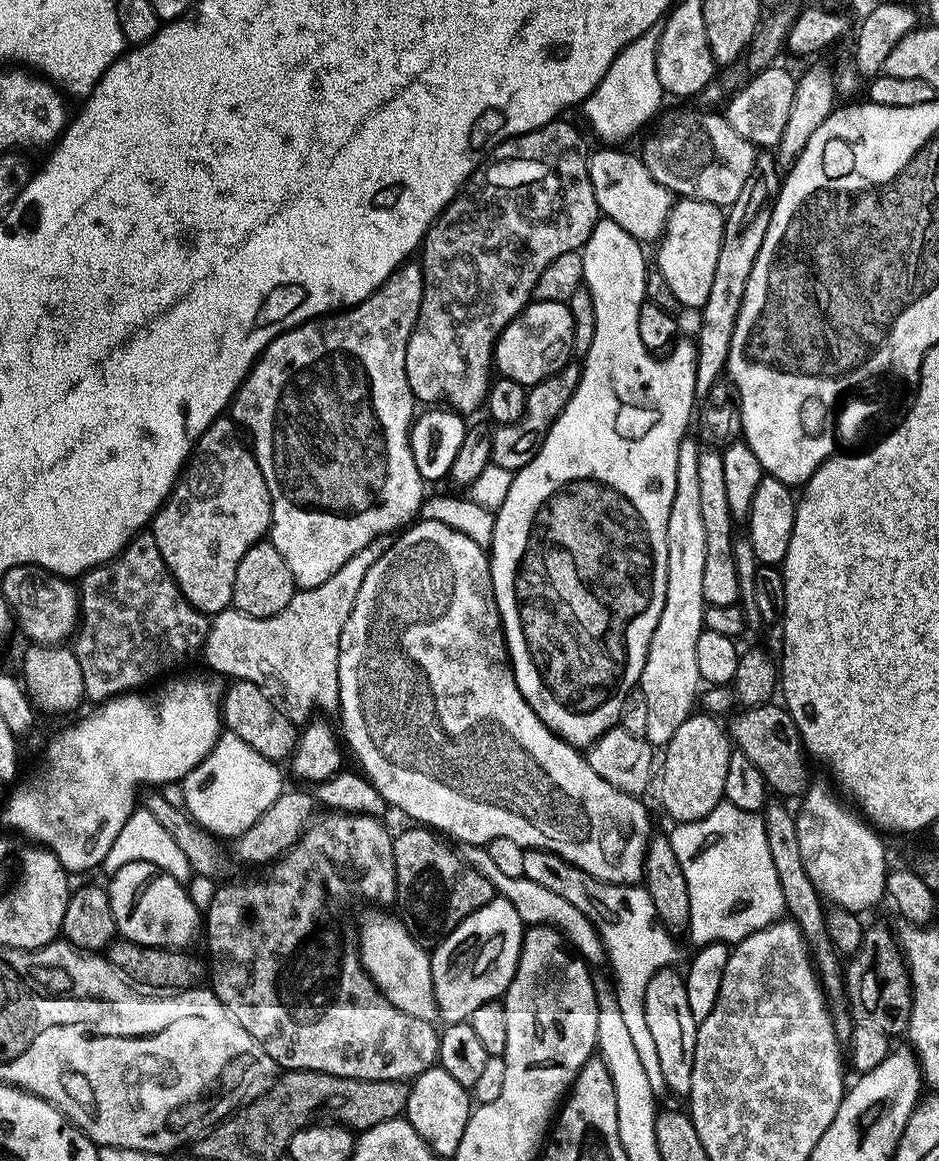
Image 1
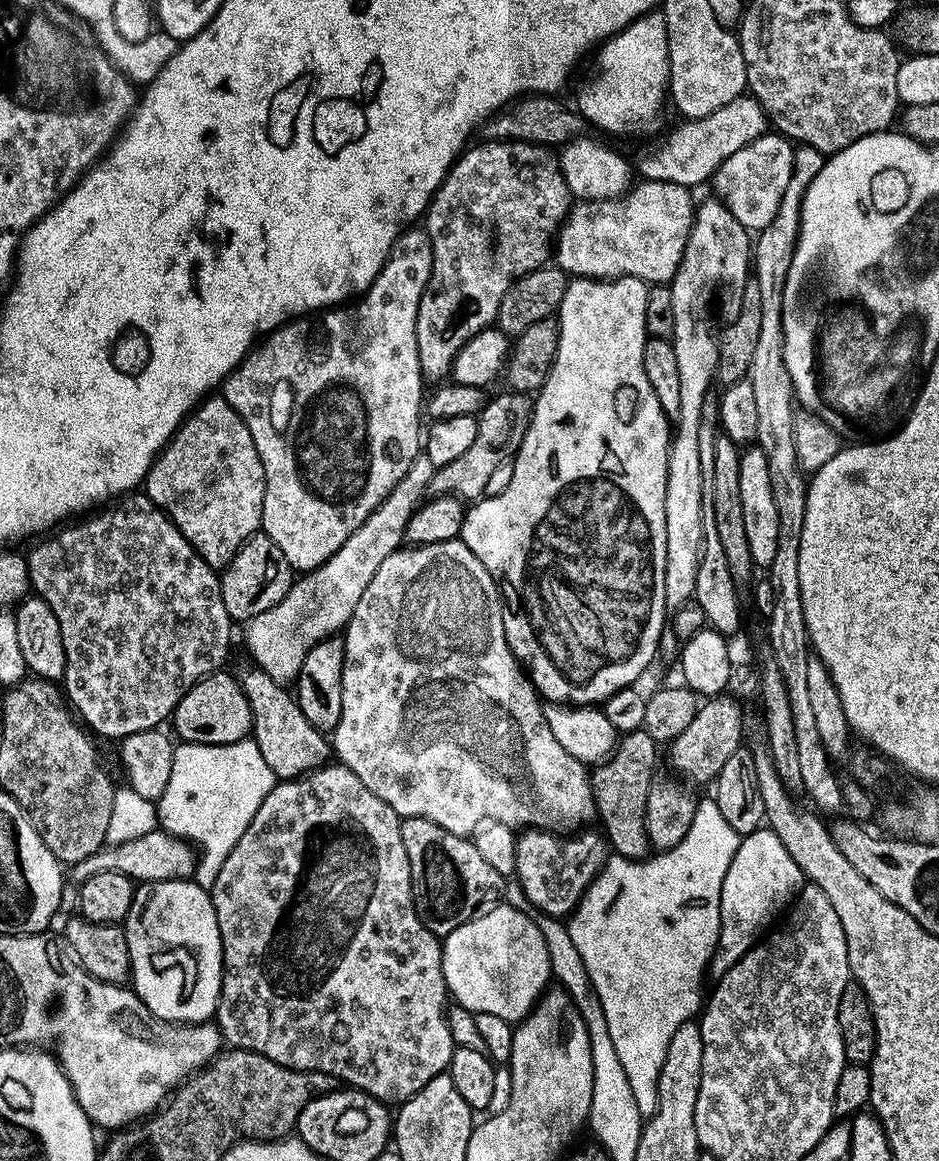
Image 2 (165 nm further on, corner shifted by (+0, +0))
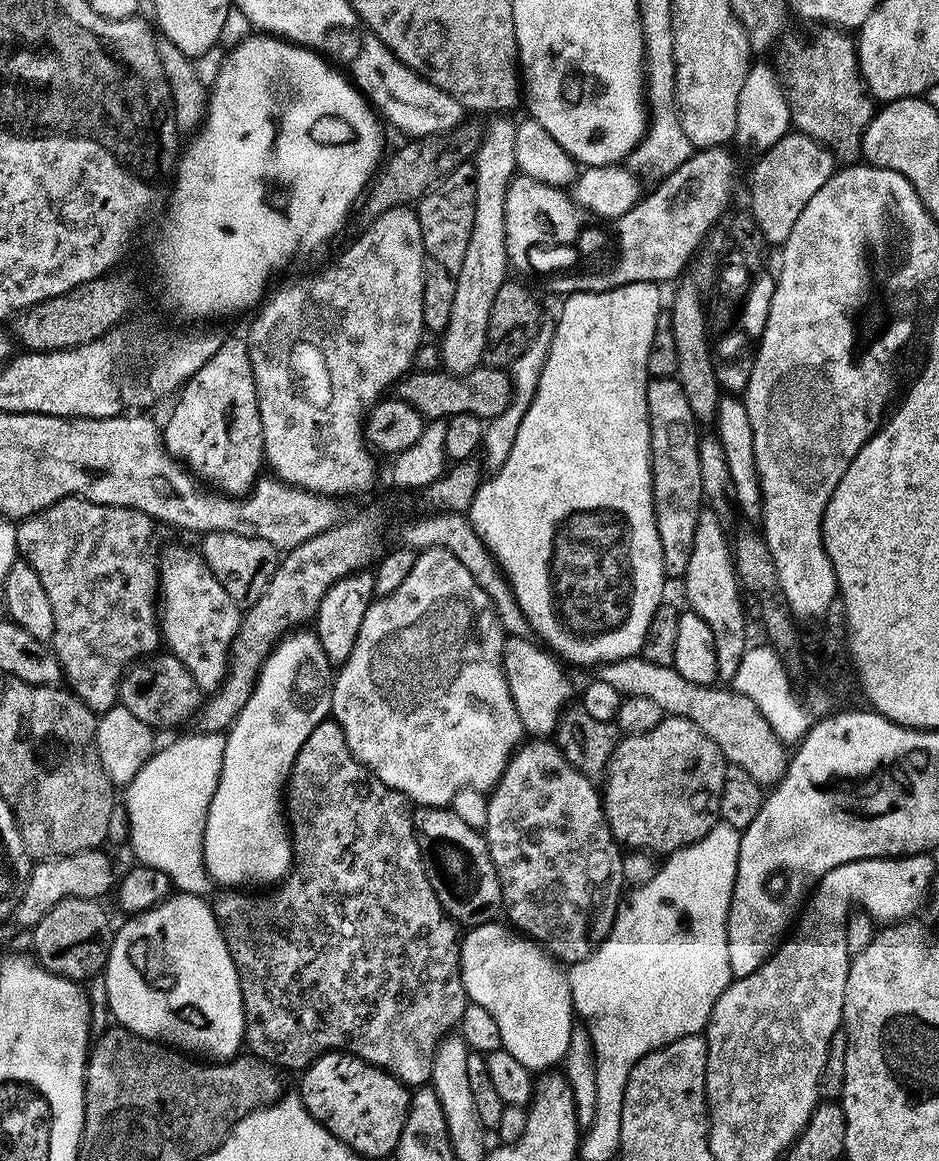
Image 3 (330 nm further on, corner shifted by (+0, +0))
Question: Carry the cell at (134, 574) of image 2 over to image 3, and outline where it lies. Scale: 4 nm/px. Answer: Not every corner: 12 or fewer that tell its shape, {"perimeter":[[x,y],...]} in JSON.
{"perimeter":[[67,496],[16,524],[97,714],[160,636],[152,517]]}

